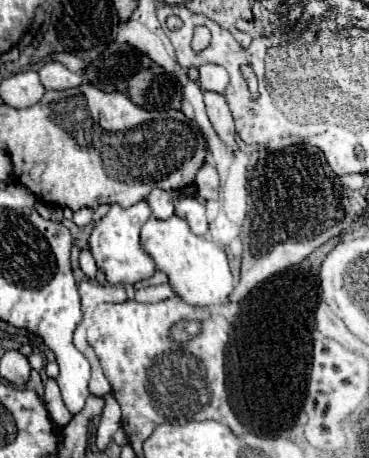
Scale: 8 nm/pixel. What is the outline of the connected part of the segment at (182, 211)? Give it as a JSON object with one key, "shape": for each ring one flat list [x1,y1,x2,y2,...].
{"shape":[[184,197,176,203,176,215,186,219,192,233,206,235,208,233,208,221,204,215,204,205,196,197]]}

